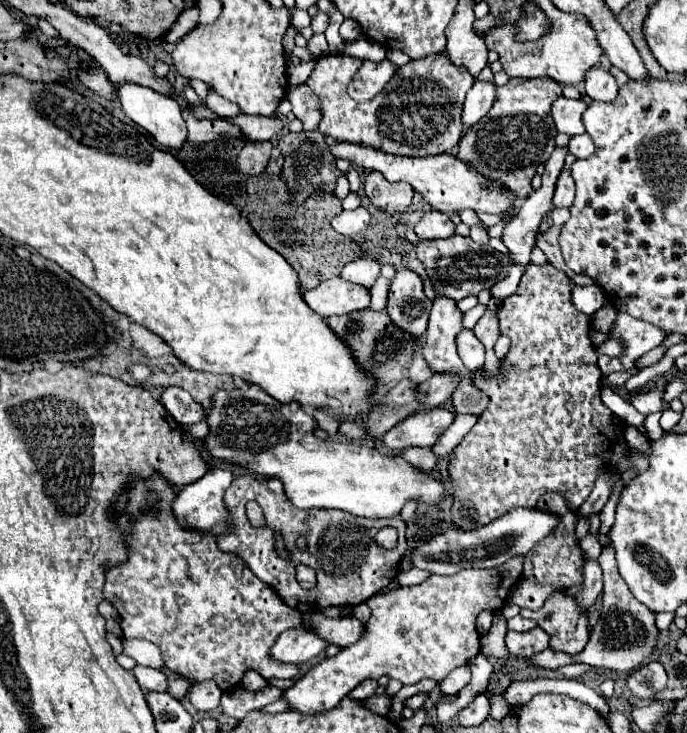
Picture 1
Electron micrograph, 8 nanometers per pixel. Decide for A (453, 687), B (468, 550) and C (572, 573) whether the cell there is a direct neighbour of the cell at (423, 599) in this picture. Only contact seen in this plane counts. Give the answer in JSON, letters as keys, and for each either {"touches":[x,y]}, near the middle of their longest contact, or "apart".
{"A":{"touches":[444,677]},"B":{"touches":[463,570]},"C":{"touches":[521,574]}}

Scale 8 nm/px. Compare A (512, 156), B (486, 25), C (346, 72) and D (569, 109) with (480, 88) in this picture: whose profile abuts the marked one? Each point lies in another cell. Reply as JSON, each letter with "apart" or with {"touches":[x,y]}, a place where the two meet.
{"A":{"touches":[489,110]},"B":"apart","C":{"touches":[463,102]},"D":"apart"}

